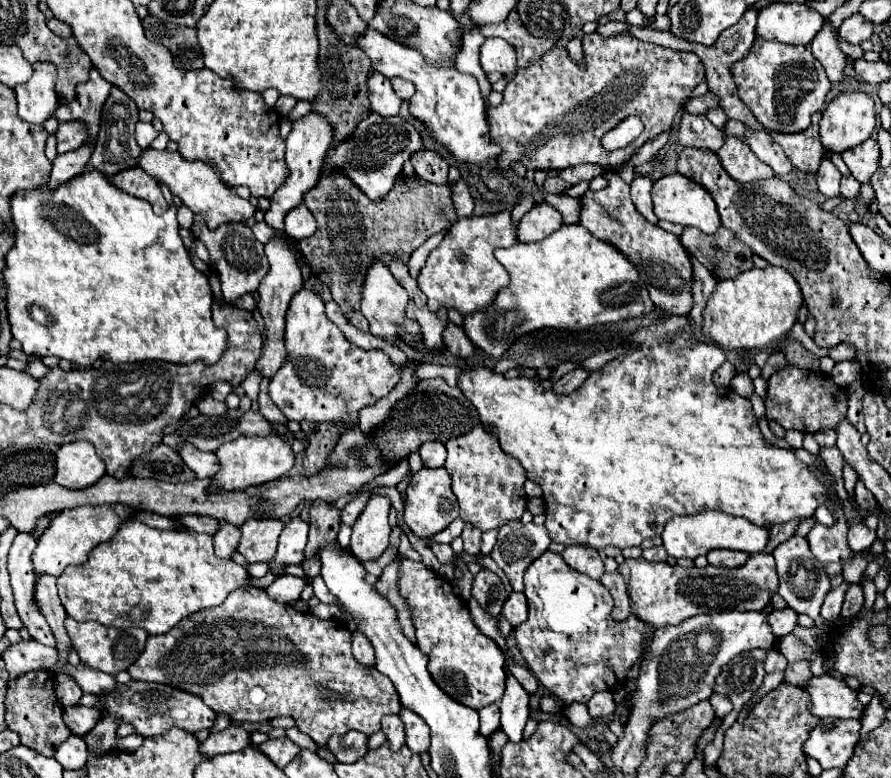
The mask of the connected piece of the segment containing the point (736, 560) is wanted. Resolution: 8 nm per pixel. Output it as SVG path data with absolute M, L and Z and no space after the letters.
M714 549L706 555L708 563L714 567L726 567L726 569L734 569L734 567L742 567L748 561L748 553L742 551L728 551L728 549Z

